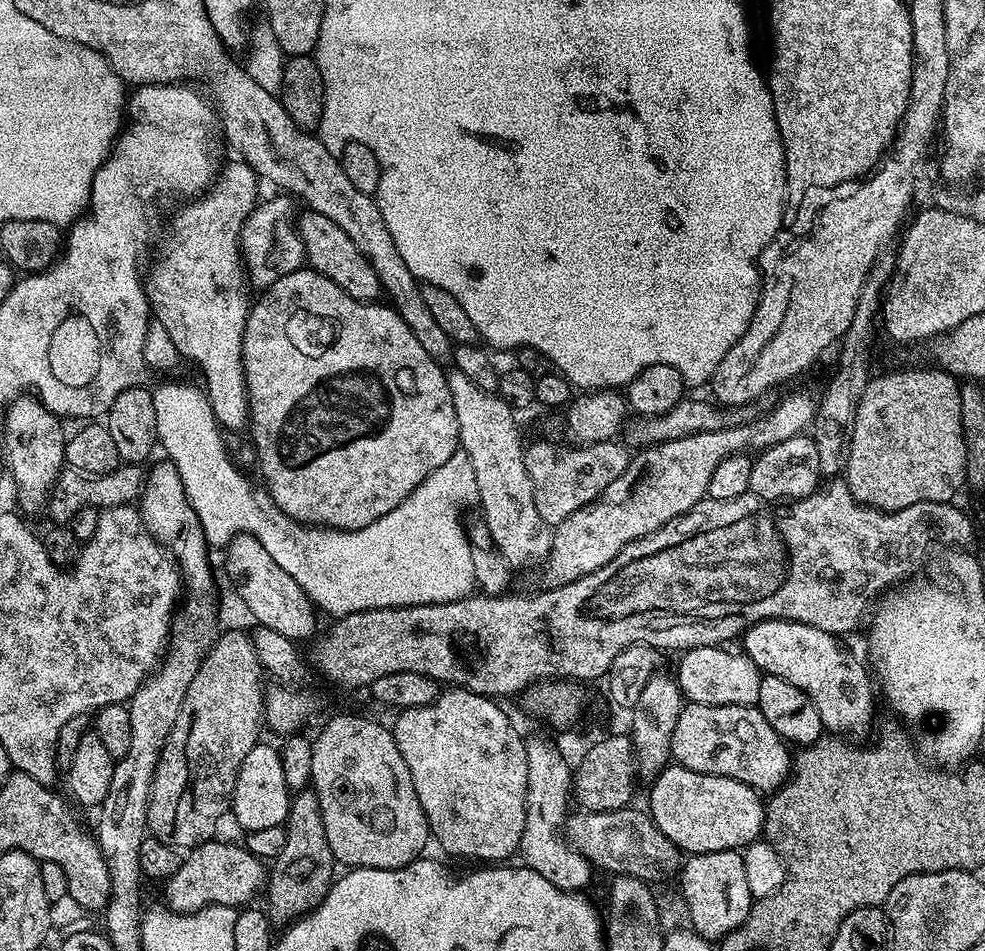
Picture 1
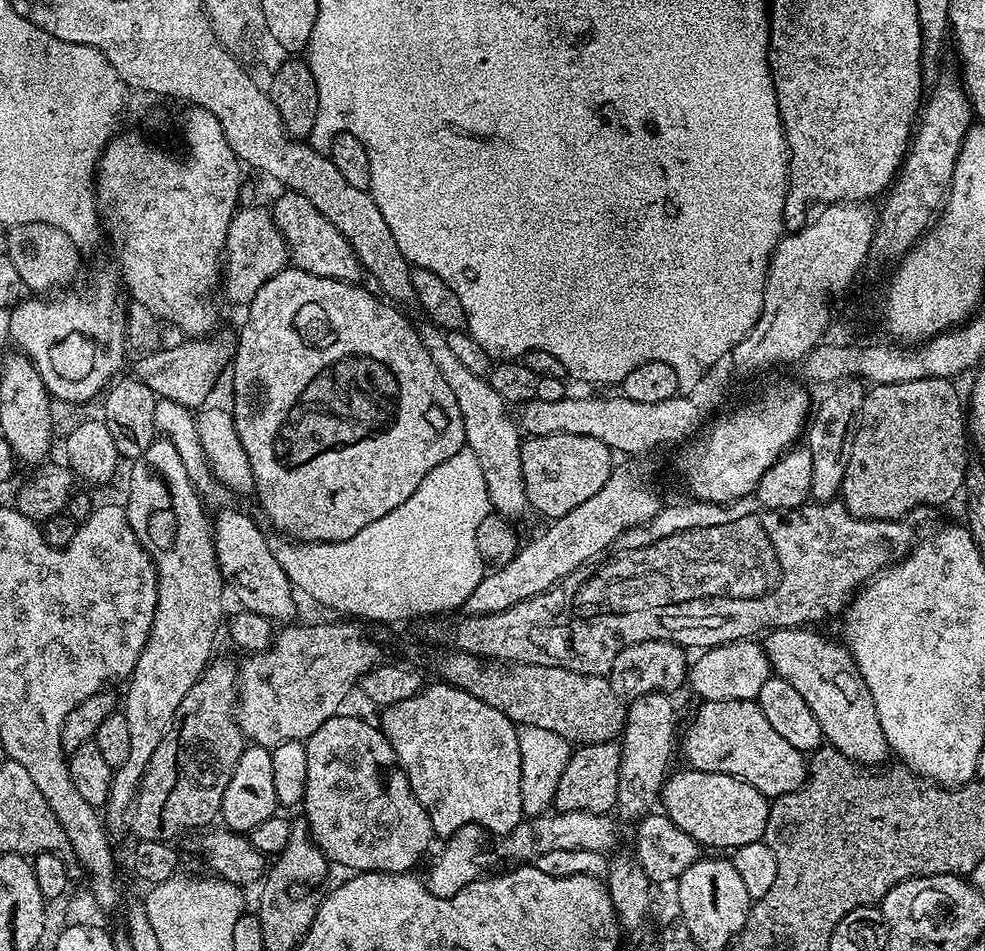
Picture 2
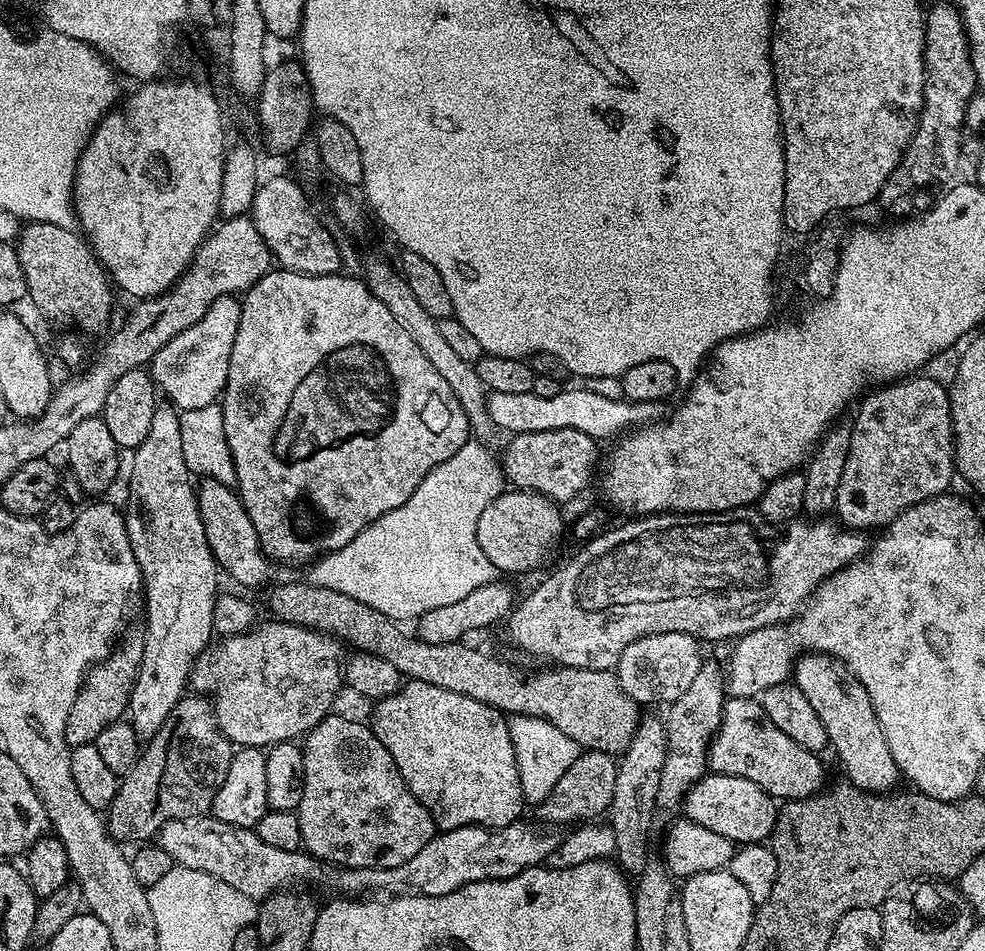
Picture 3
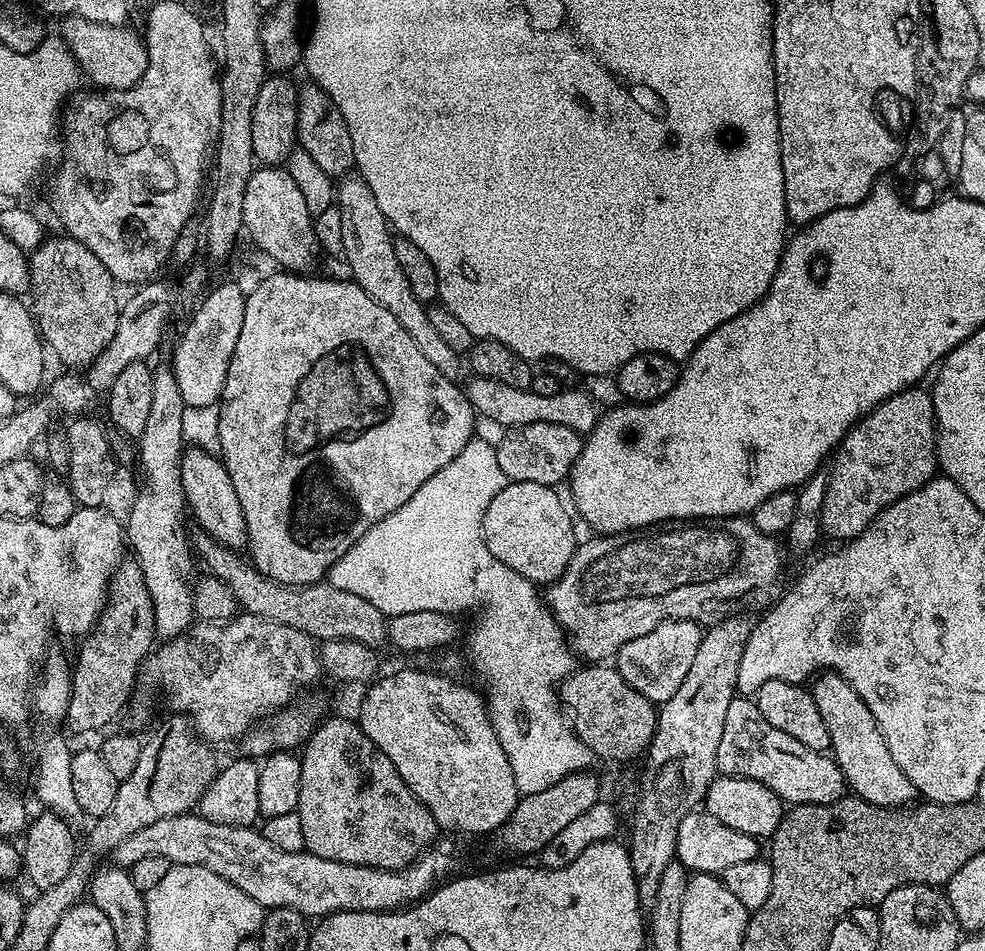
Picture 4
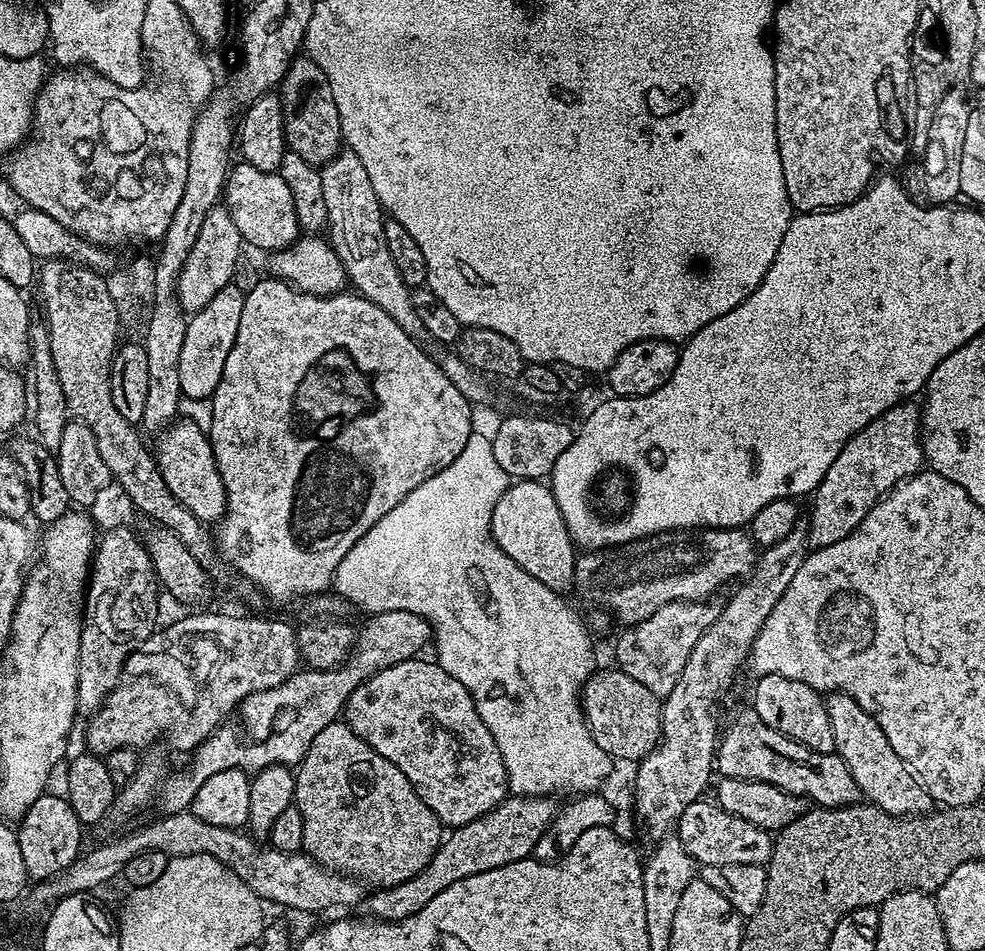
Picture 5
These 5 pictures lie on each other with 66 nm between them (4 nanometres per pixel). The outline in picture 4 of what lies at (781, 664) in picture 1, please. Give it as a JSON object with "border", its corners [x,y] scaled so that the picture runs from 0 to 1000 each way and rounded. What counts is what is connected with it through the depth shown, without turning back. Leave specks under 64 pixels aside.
{"border":[[[837,705],[823,716],[822,727],[830,742],[830,751],[835,751],[835,759],[839,759],[843,768],[845,781],[843,791],[850,805],[855,810],[862,830],[887,848],[916,850],[925,846],[932,837],[928,822],[924,822],[924,818],[916,814],[916,805],[908,801],[908,793],[904,793],[904,784],[899,784],[899,776],[895,776],[895,768],[891,768],[891,759],[887,759],[887,751],[883,751],[883,742],[875,738],[871,726],[867,726],[867,721],[863,721],[863,717],[859,717],[859,713],[855,713],[849,707]]]}

